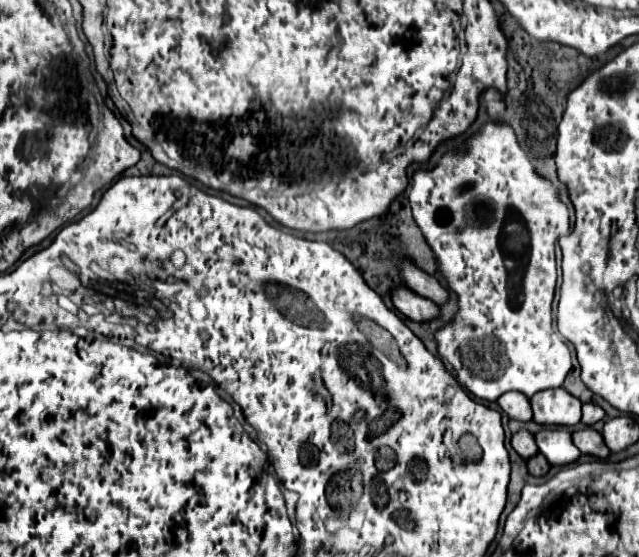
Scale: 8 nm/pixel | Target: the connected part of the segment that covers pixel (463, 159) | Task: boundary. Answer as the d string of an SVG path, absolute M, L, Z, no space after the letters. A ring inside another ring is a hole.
M487 123L481 127L481 131L469 139L469 149L467 153L447 153L441 159L441 165L437 165L433 171L417 171L413 175L413 185L411 185L411 193L409 193L409 201L411 201L411 209L413 209L413 217L417 221L417 225L421 227L427 243L431 245L437 265L441 269L441 273L445 275L449 287L459 295L459 313L455 317L455 321L443 329L439 329L435 333L437 339L437 349L441 359L447 359L453 369L457 371L457 381L475 397L483 399L483 401L497 401L503 393L507 391L521 391L523 395L531 397L537 391L543 389L553 389L553 387L561 387L563 381L572 368L572 357L570 347L567 340L559 333L556 320L553 317L552 303L555 296L555 288L557 283L557 267L555 267L555 243L561 235L567 235L571 231L569 211L567 207L559 201L557 197L557 189L553 187L551 181L545 181L543 177L539 177L529 161L529 157L525 155L525 151L517 145L515 133L511 131L509 125L495 125L495 123ZM477 201L489 201L489 205L501 205L507 209L489 209L489 217L485 217L485 213L481 213L481 221L471 221L469 215L469 207L477 205Z

